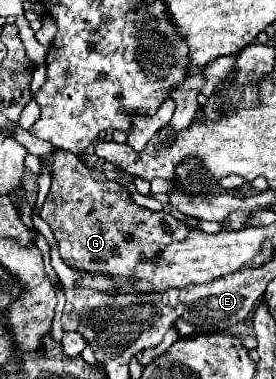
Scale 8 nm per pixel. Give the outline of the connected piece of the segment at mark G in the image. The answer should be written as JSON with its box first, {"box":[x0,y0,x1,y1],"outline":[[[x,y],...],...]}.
{"box":[41,149,189,277],"outline":[[[55,149],[51,155],[51,191],[43,203],[41,219],[51,227],[59,245],[59,255],[71,269],[109,277],[133,277],[135,263],[149,259],[173,241],[183,241],[189,233],[189,227],[183,221],[165,213],[151,213],[147,207],[135,205],[123,185],[107,179],[103,171],[87,167],[77,156],[62,149]]]}

